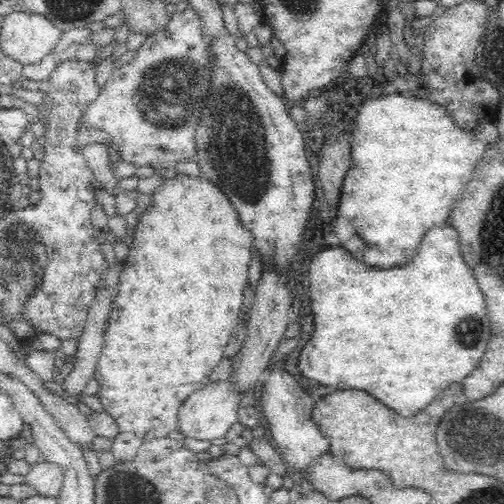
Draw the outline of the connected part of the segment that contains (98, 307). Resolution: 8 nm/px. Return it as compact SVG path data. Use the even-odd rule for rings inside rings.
M97 292L95 302L92 304L89 320L86 327L83 330L82 336L78 340L77 351L74 356L75 362L72 363L72 370L70 374L65 376L64 383L61 386L64 391L72 397L79 397L83 395L84 388L88 384L89 380L95 377L95 366L104 346L104 331L106 330L106 320L108 318L108 312L110 310L110 304L112 304L112 298L107 297L108 293Z

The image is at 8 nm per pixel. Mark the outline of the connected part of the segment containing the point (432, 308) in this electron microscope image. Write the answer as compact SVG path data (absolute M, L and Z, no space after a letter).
M452 226L431 228L408 266L396 270L372 270L352 260L352 255L340 246L324 248L314 255L308 272L316 332L301 350L298 362L301 374L338 390L366 390L406 418L434 403L450 384L462 384L482 360L492 332L484 308L484 294L460 252L458 236Z

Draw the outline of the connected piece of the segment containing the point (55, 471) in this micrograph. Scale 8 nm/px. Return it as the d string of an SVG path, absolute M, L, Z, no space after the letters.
M36 461L24 477L25 483L33 486L38 495L56 497L62 488L65 470L52 461Z

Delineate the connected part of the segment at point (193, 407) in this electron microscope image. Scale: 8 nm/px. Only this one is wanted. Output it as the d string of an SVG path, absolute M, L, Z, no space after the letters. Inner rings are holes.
M228 382L206 384L184 400L175 412L178 432L190 440L208 440L210 442L216 438L224 438L230 427L236 422L239 400L240 397L236 397L230 391Z

